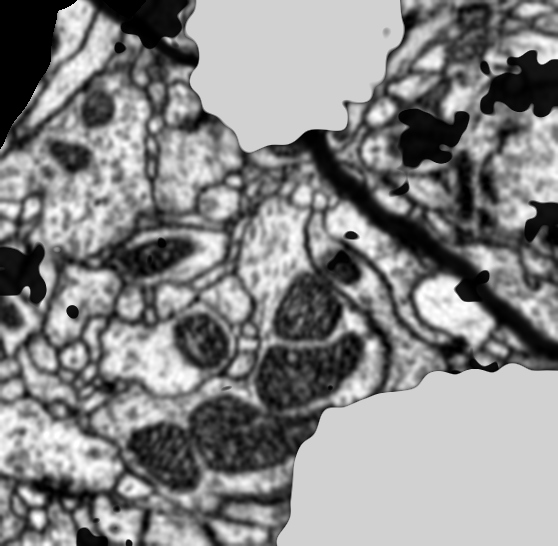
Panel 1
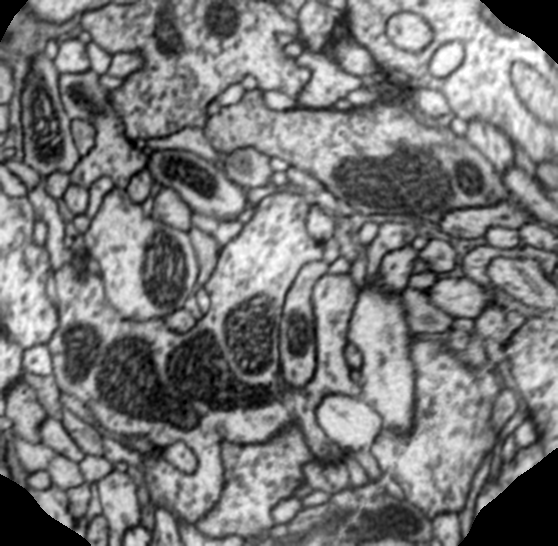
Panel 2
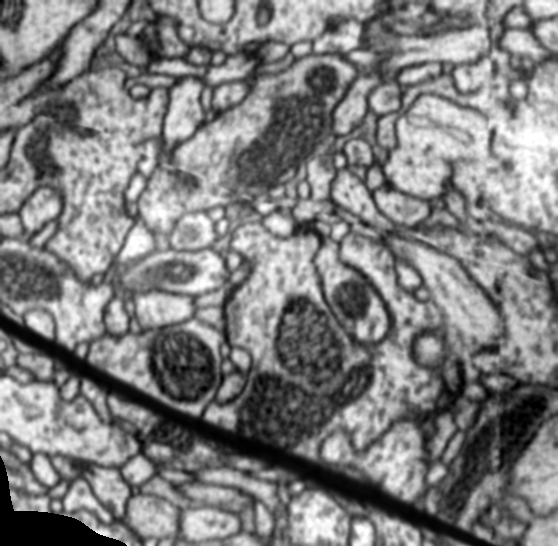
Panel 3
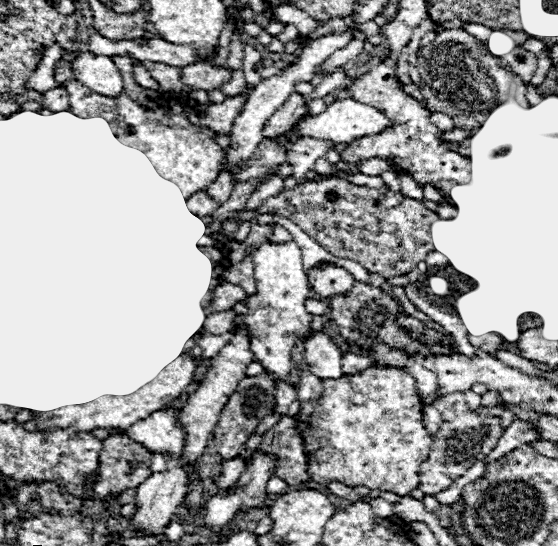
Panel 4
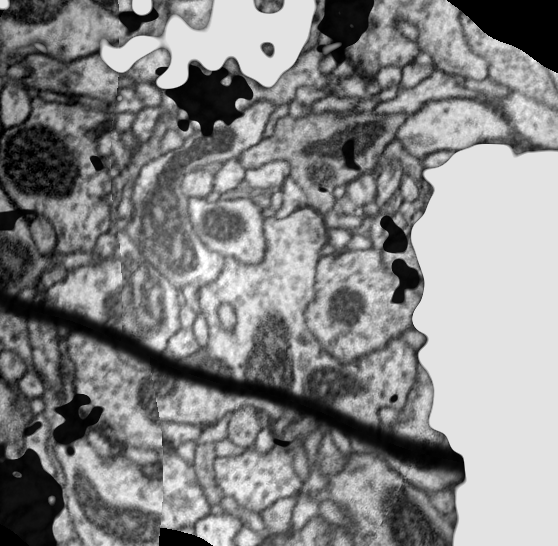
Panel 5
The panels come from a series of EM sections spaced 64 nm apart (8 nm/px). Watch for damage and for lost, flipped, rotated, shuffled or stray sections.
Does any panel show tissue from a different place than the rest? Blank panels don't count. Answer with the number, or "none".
4

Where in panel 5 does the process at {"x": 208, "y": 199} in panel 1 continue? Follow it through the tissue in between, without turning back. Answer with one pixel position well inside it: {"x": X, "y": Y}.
{"x": 199, "y": 183}

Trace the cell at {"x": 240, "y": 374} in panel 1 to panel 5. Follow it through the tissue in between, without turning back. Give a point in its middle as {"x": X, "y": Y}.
{"x": 182, "y": 345}

